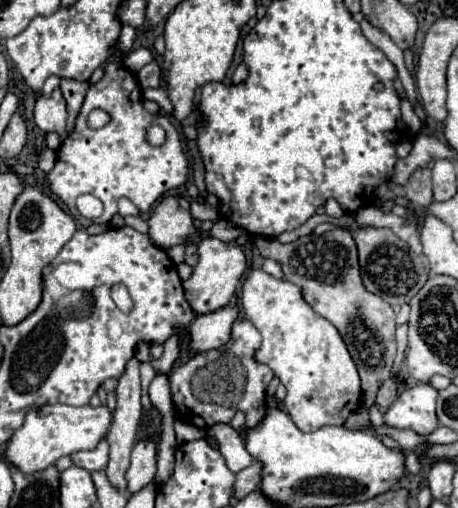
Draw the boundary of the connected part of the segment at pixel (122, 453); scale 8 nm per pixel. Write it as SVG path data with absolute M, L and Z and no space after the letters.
M136 356L128 360L126 364L126 370L124 374L118 378L118 388L116 388L116 410L112 414L112 426L106 434L106 440L110 444L110 460L108 460L108 466L106 466L106 476L110 480L110 484L120 490L120 492L126 492L126 470L130 466L130 452L134 448L134 442L136 442L136 432L138 432L138 422L140 422L140 416L142 416L142 402L140 402L140 396L142 396L142 390L140 390L140 372L138 372L138 360Z

